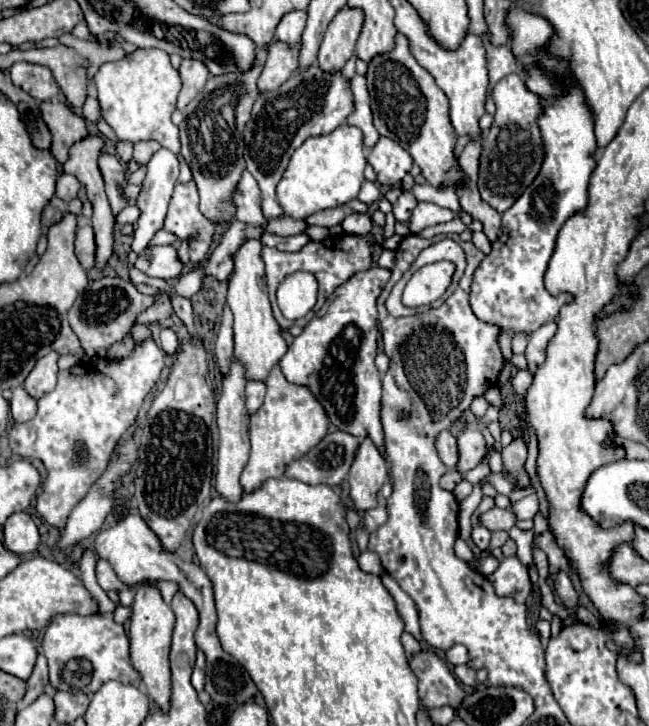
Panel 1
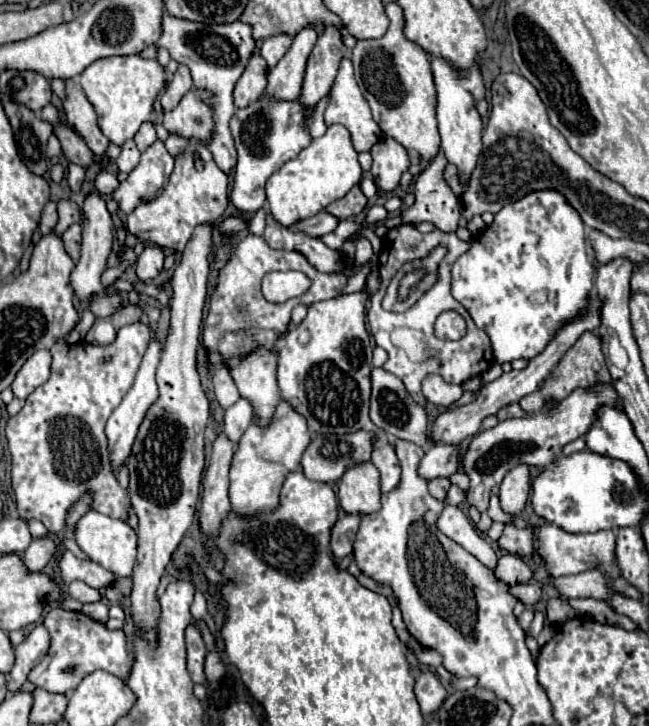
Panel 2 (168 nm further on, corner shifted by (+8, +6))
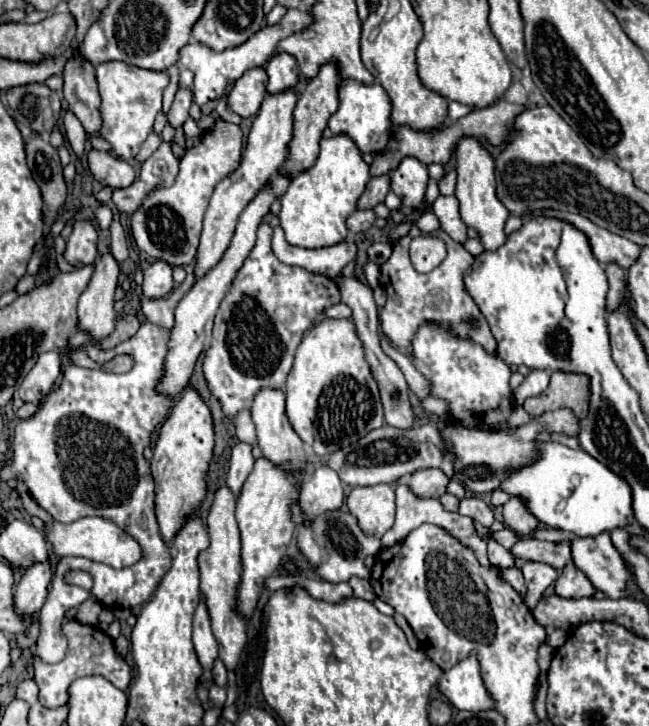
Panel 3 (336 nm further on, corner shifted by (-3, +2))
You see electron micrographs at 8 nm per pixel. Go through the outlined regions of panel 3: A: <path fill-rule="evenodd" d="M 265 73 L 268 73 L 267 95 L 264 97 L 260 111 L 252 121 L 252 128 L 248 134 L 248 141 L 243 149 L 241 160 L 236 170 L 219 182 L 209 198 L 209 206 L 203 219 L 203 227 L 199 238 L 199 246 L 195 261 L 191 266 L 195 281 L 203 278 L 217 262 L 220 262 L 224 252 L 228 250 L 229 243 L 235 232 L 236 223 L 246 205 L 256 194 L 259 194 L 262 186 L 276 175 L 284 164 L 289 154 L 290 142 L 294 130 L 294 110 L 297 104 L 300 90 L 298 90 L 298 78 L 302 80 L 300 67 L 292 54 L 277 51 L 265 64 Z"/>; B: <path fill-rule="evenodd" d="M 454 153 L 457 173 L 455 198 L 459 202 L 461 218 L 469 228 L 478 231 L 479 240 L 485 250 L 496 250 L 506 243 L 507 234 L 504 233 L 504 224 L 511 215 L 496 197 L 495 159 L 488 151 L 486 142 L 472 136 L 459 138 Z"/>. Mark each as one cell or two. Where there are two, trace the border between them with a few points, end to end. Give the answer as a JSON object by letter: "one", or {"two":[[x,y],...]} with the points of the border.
{"A":{"two":[[297,88],[293,87],[282,92],[267,93]]},"B":"one"}

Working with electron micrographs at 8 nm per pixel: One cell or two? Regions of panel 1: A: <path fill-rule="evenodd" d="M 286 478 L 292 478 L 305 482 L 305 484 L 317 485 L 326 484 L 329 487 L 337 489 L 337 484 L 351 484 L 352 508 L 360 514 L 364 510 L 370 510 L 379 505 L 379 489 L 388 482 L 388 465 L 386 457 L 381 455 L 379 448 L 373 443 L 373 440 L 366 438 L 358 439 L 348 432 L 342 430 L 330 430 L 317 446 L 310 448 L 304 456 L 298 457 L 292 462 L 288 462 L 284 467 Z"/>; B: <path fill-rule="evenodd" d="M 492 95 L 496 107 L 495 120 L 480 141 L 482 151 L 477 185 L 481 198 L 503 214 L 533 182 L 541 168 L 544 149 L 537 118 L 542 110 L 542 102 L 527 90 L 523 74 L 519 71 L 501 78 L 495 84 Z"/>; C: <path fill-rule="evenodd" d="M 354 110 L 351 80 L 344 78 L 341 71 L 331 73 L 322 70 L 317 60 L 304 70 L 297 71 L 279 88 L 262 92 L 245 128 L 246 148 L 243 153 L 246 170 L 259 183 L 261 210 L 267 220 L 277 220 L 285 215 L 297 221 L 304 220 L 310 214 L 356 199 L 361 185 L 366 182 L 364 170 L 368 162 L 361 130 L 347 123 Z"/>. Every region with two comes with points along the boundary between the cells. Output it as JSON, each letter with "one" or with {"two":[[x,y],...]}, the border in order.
{"A":{"two":[[360,439],[355,448],[346,481]]},"B":"one","C":{"two":[[346,123],[328,133],[307,137],[290,155],[275,186],[276,200],[286,214]]}}

